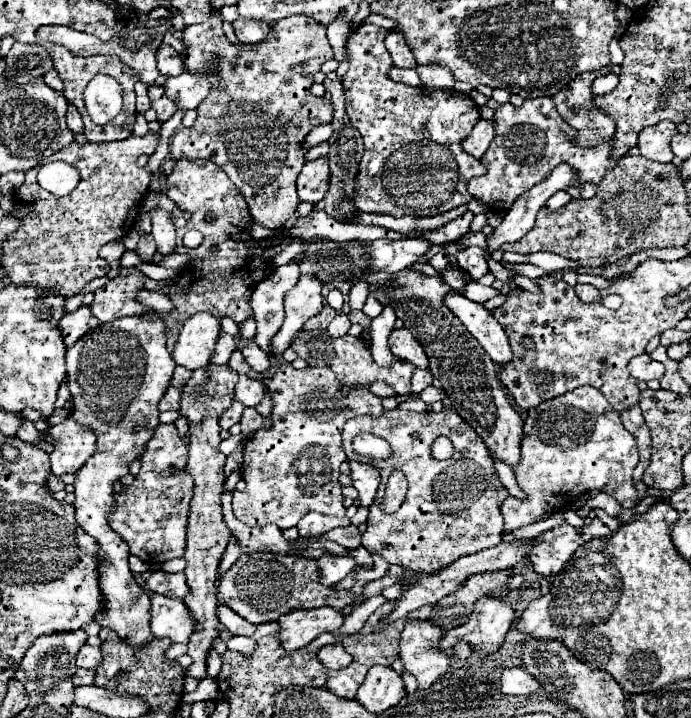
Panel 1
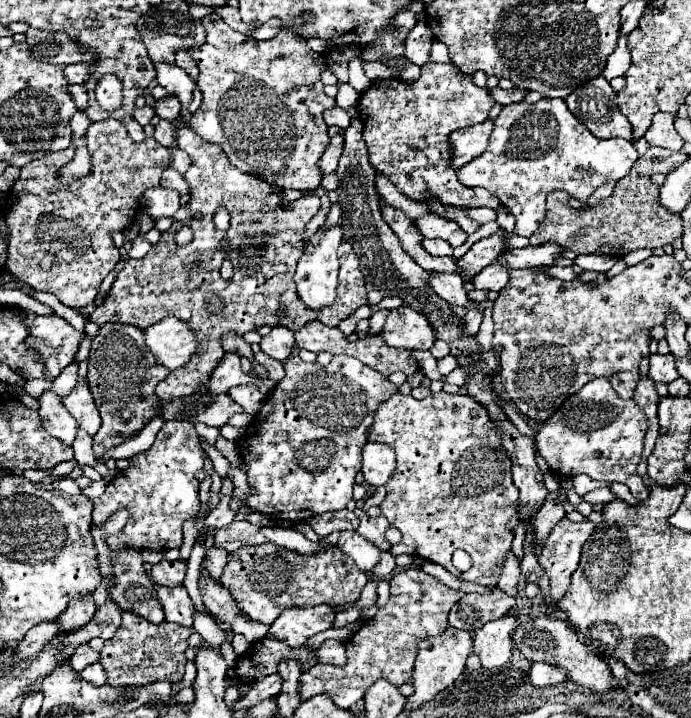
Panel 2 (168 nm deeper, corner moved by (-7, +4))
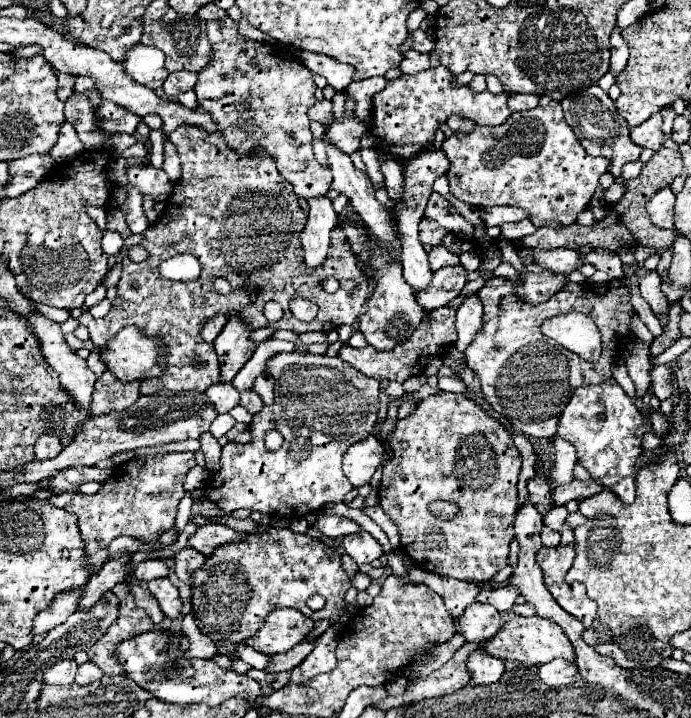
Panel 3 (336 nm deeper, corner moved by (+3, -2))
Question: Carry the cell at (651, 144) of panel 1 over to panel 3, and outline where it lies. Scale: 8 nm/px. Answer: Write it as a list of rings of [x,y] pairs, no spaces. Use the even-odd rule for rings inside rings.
[[[653,114],[649,120],[639,124],[637,128],[633,128],[631,140],[641,148],[651,148],[657,152],[665,140],[665,136],[661,132],[661,114]]]

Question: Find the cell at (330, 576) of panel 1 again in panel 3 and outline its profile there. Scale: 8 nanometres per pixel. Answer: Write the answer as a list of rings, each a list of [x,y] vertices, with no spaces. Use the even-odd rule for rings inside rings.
[[[357,532],[343,538],[345,552],[357,562],[357,564],[371,564],[383,554],[381,544],[369,534],[369,532]]]

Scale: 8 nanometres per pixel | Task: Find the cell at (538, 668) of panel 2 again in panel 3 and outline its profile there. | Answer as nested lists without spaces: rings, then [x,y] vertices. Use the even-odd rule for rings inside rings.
[[[553,660],[547,664],[539,666],[539,676],[541,680],[551,686],[551,688],[559,688],[559,686],[569,686],[575,682],[577,676],[577,666],[573,662],[567,660]],[[565,664],[565,668],[561,668]]]

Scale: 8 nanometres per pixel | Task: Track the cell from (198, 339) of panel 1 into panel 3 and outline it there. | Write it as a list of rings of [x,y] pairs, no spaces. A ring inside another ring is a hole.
[[[129,326],[119,330],[113,340],[99,348],[99,352],[107,370],[111,370],[123,382],[133,382],[161,374],[155,360],[165,354],[165,346]]]

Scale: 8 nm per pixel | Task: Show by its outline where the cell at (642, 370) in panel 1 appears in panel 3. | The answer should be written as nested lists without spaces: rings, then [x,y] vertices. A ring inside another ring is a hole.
[[[653,366],[651,368],[651,392],[659,400],[667,400],[673,396],[673,378],[669,366]]]

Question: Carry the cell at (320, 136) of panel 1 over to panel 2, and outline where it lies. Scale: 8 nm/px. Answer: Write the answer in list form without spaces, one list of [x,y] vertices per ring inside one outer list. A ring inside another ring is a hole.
[[[335,106],[335,108],[323,112],[323,118],[325,118],[327,126],[337,126],[337,128],[341,128],[341,130],[345,130],[345,128],[349,126],[349,118],[351,118],[351,116],[357,116],[357,108],[343,110],[343,108]]]

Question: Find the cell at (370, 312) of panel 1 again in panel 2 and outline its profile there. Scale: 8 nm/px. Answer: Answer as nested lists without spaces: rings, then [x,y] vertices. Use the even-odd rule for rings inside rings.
[[[377,310],[377,312],[371,316],[371,328],[369,328],[371,334],[379,334],[379,332],[381,332],[387,314],[389,314],[389,310]]]

